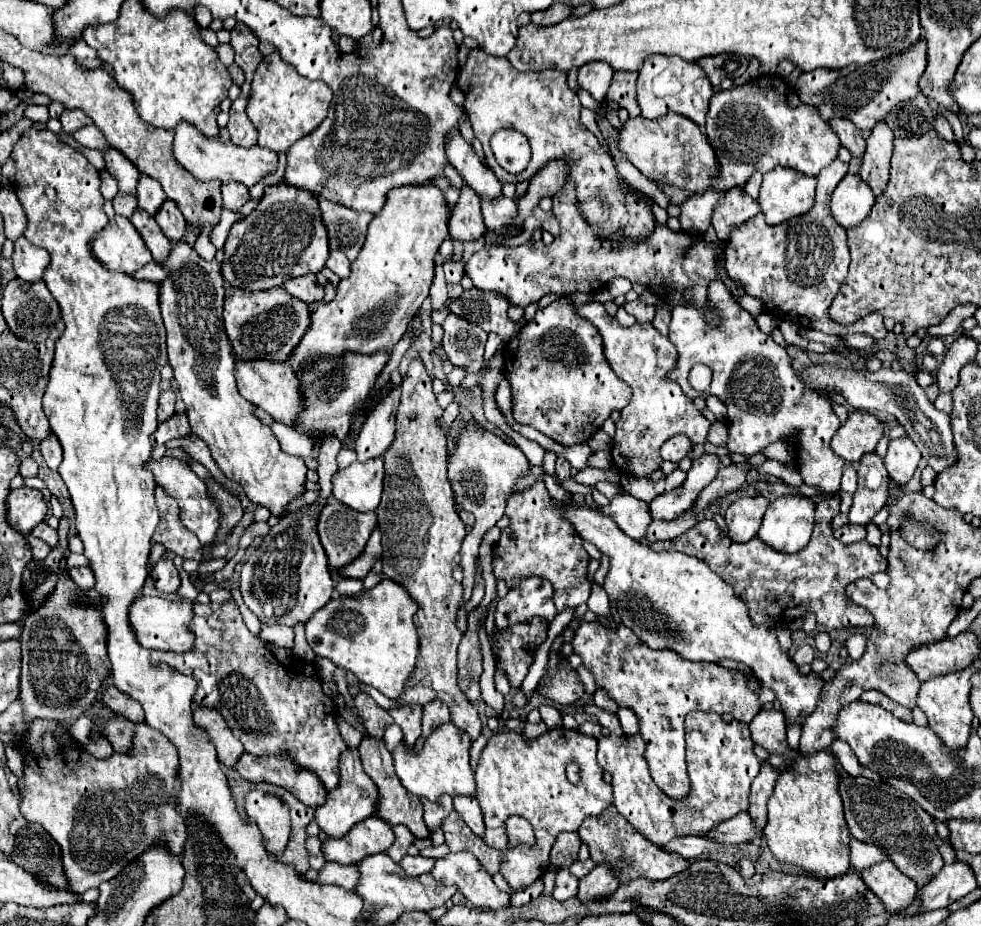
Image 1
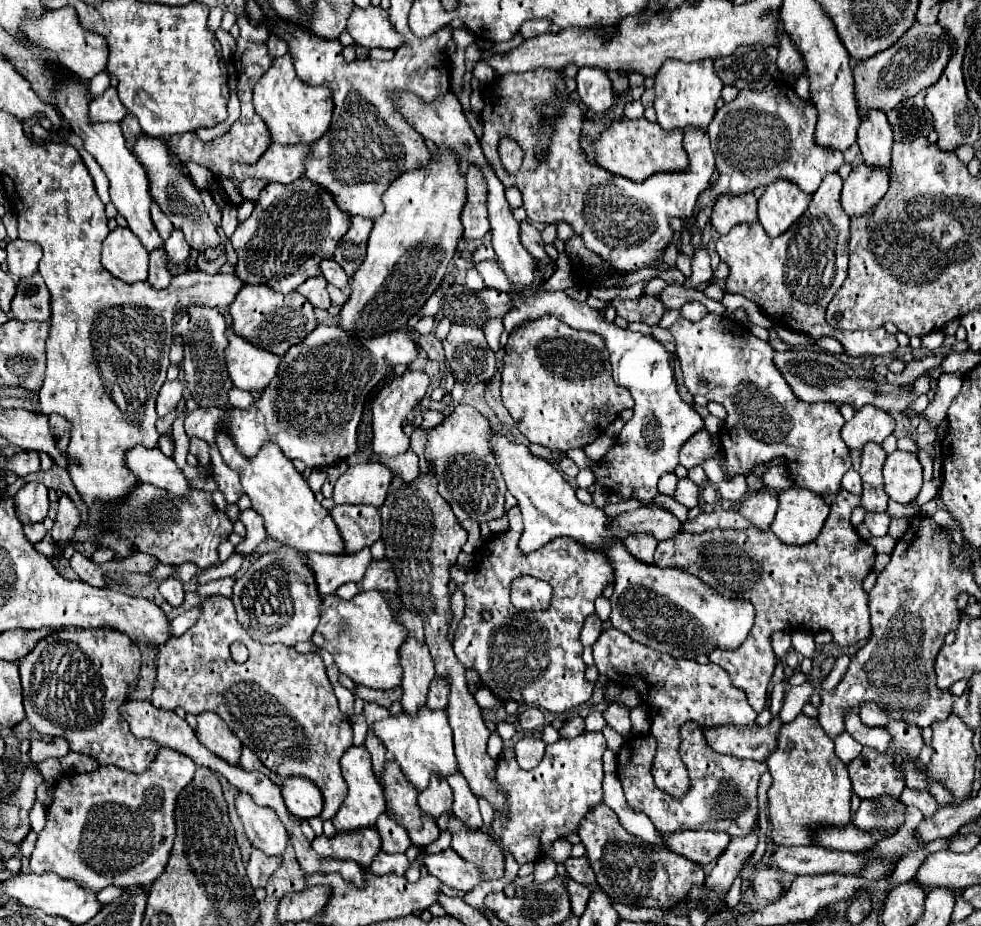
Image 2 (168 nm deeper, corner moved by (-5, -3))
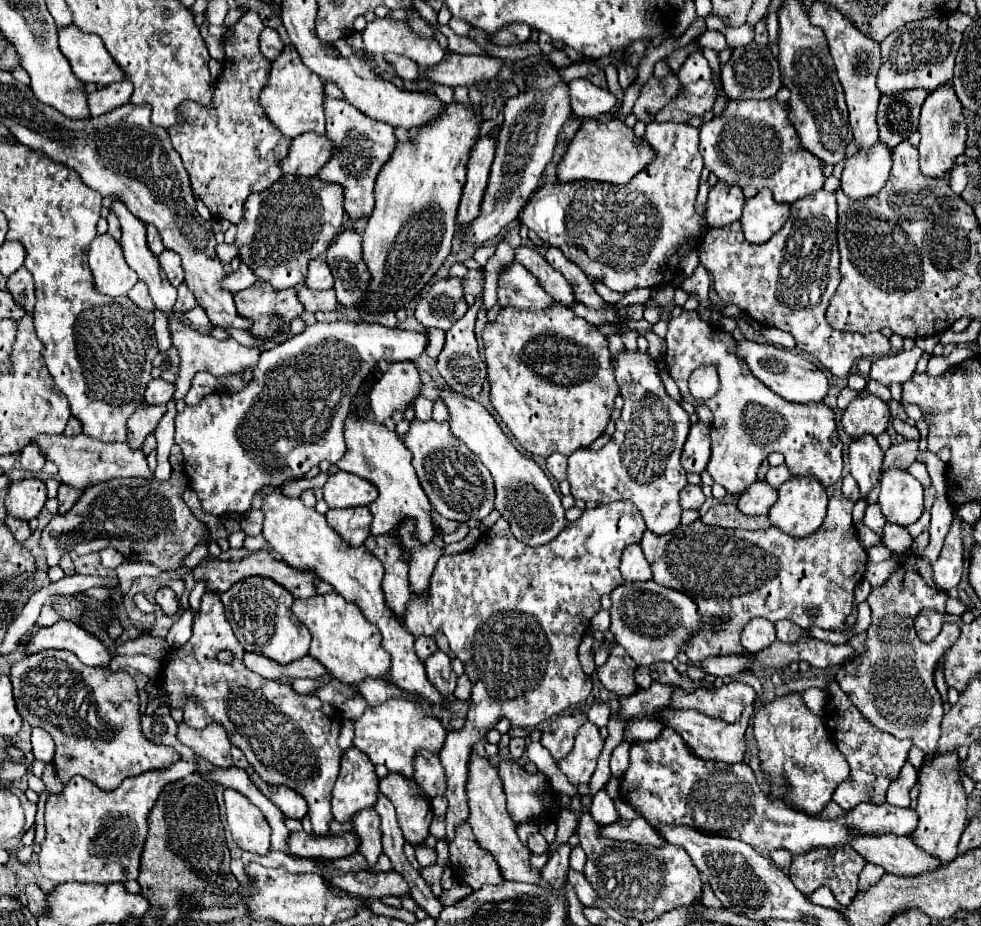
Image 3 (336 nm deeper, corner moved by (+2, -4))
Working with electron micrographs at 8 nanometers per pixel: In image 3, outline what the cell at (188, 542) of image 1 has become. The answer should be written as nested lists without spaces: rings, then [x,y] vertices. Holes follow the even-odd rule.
[[[182,473],[168,481],[140,481],[140,479],[112,479],[84,489],[78,503],[64,515],[56,515],[40,535],[40,547],[48,557],[48,565],[58,565],[62,555],[72,547],[74,553],[88,555],[112,547],[130,561],[154,563],[162,571],[184,567],[184,559],[194,547],[204,541],[210,543],[208,527],[194,517],[182,499]],[[68,531],[74,533],[68,539]]]

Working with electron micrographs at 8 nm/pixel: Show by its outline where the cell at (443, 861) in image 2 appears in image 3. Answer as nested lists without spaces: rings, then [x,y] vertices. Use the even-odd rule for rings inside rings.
[[[418,845],[416,847],[416,859],[422,867],[428,867],[428,865],[434,865],[436,863],[436,849],[434,847],[424,847],[424,845]]]

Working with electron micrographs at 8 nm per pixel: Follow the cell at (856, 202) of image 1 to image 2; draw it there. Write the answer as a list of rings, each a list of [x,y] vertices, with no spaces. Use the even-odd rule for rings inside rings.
[[[865,162],[853,166],[849,178],[843,182],[841,204],[849,216],[869,212],[889,188],[887,168],[869,168]]]

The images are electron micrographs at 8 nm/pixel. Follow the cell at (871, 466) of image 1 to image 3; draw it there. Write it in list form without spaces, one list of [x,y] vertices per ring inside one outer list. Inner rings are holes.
[[[858,437],[852,439],[848,449],[850,473],[860,487],[860,497],[868,499],[870,491],[876,487],[876,479],[880,479],[884,453],[880,451],[874,437]]]

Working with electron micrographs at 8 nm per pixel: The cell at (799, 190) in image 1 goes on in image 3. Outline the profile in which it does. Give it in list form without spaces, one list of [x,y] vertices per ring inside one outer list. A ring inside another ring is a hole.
[[[762,189],[752,199],[746,201],[740,223],[746,241],[766,243],[774,233],[782,229],[788,217],[790,217],[790,205],[774,201],[772,191]]]

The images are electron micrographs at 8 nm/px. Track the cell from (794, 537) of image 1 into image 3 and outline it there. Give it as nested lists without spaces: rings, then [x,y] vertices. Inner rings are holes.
[[[792,477],[788,483],[780,485],[778,489],[778,501],[772,505],[768,519],[770,523],[784,531],[790,537],[808,537],[812,535],[824,521],[826,517],[826,505],[828,505],[828,497],[826,497],[826,489],[812,477]]]

